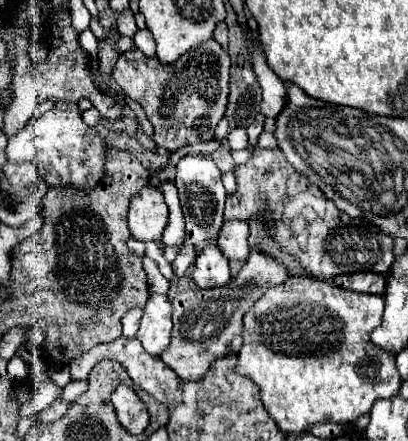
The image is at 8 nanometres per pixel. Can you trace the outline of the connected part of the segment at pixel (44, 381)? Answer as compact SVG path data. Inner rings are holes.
M40 376L40 380L36 382L36 396L20 406L20 418L26 418L26 416L34 416L42 410L46 410L54 400L58 400L62 394L62 388L58 388L56 384L52 384L52 380L48 376Z

